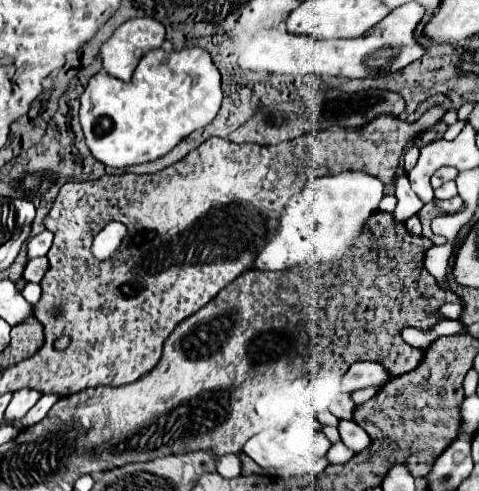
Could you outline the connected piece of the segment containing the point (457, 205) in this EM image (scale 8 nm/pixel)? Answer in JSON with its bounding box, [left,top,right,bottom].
[435,195,463,213]

